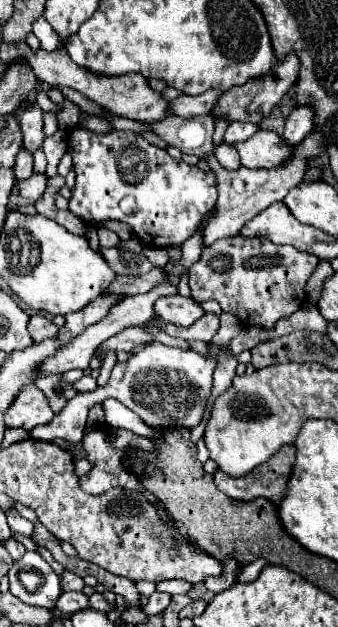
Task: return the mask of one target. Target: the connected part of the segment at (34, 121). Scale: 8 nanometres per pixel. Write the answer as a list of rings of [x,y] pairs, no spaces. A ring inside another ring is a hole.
[[[38,105],[34,107],[24,107],[18,111],[18,121],[20,127],[24,131],[24,147],[34,153],[38,149],[42,149],[42,143],[46,139],[44,133],[44,121],[42,121],[42,109]]]

